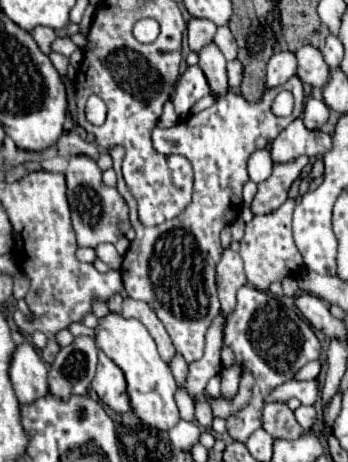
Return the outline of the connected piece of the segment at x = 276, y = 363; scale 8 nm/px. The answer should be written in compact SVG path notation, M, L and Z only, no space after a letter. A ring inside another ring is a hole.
M245 285L237 293L235 313L227 319L223 345L231 347L235 351L235 361L241 363L243 369L249 369L255 377L253 399L247 405L247 409L241 409L239 413L227 419L227 431L231 439L245 443L253 431L263 427L261 411L265 405L265 397L275 387L283 385L285 381L291 381L303 365L319 359L321 343L315 337L311 325L305 319L301 319L293 309L289 309L283 303L279 305L279 301L271 295L267 297L267 293ZM267 305L269 305L269 313L267 313Z

